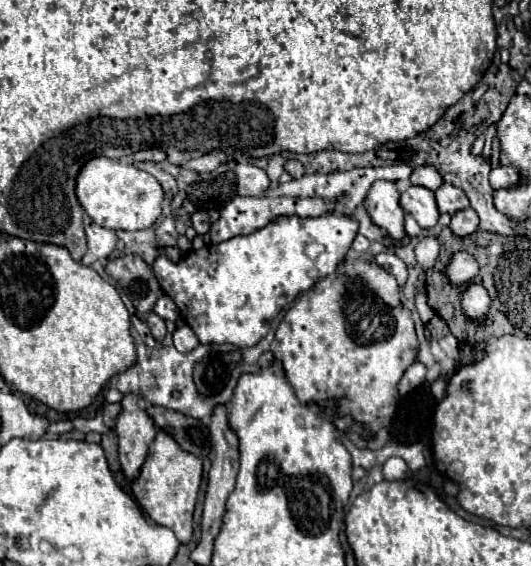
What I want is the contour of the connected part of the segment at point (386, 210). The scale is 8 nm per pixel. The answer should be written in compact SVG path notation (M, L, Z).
M377 181L371 185L365 199L367 213L371 221L389 233L391 239L401 241L405 237L403 209L399 205L399 191L391 181Z

